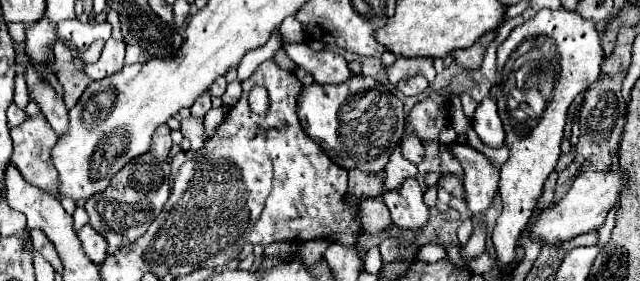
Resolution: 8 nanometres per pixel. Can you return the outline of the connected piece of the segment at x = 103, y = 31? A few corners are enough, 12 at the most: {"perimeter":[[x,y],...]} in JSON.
{"perimeter":[[61,21],[59,39],[81,53],[97,39],[111,37],[111,23]]}

